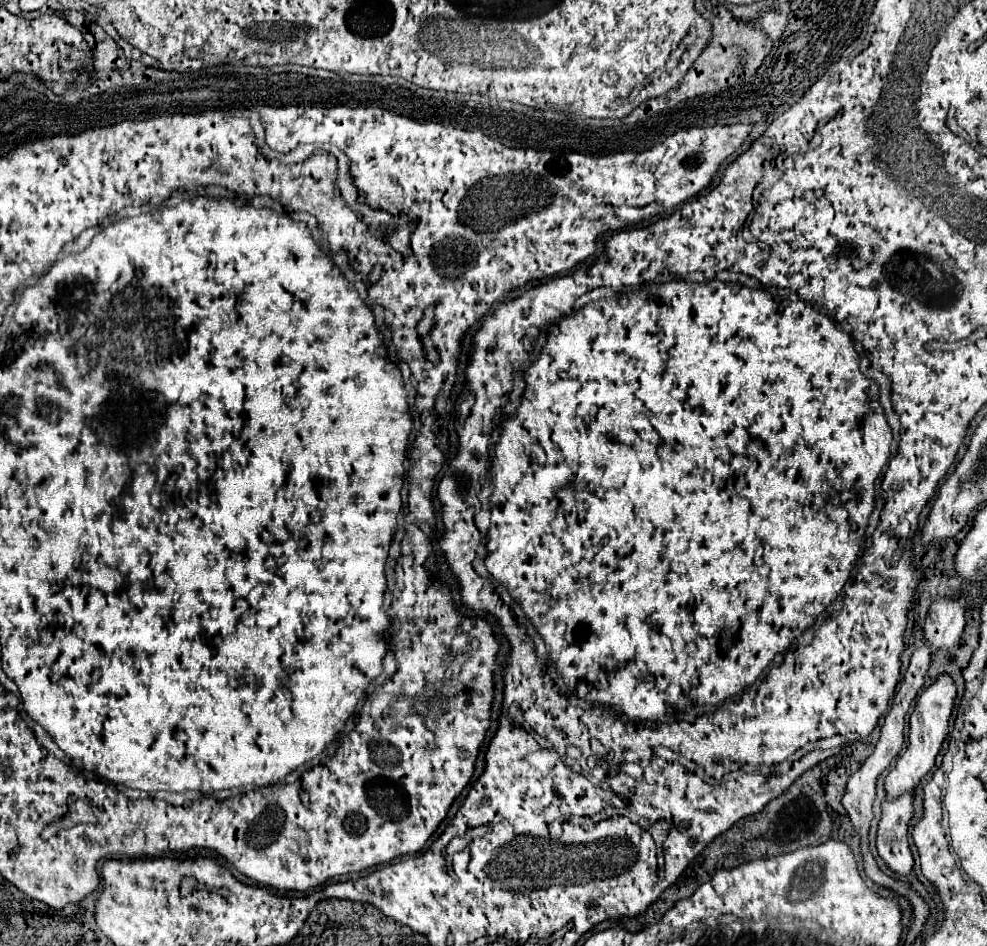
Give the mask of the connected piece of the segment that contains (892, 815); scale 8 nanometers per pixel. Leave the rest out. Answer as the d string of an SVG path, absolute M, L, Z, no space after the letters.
M903 795L891 803L883 803L877 827L877 853L883 863L901 875L911 875L913 855L907 841L907 823L913 815L913 795Z

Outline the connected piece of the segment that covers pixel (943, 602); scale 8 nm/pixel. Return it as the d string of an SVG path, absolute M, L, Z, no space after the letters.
M937 599L923 625L923 643L931 647L931 653L937 653L941 649L949 649L959 643L959 637L965 627L965 599Z

